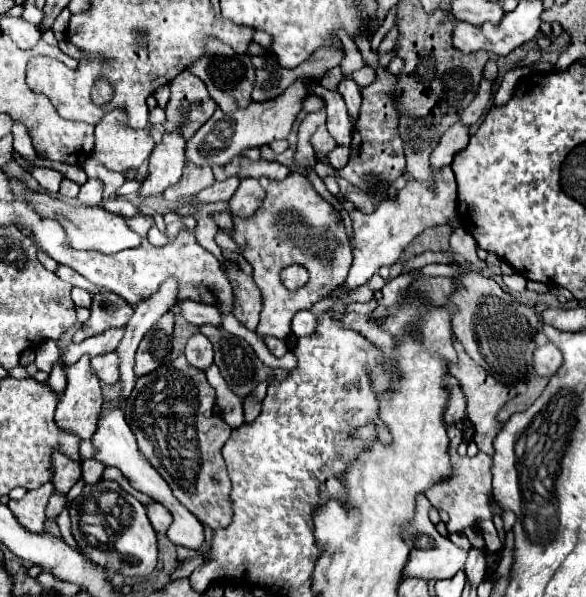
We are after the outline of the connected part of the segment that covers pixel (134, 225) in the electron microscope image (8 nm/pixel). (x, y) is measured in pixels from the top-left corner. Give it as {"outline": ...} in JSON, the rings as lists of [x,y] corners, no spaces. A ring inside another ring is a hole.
{"outline":[[[134,216],[134,218],[128,218],[128,224],[132,230],[136,230],[142,238],[148,234],[148,228],[152,226],[152,216]]]}

